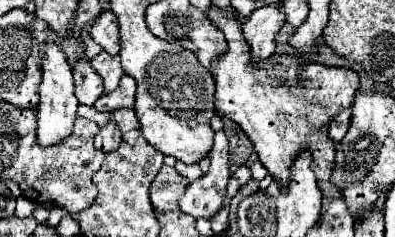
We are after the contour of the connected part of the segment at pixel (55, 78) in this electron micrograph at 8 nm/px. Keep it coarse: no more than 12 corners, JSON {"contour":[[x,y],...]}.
{"contour":[[58,44],[42,60],[38,144],[74,130],[78,100]]}

